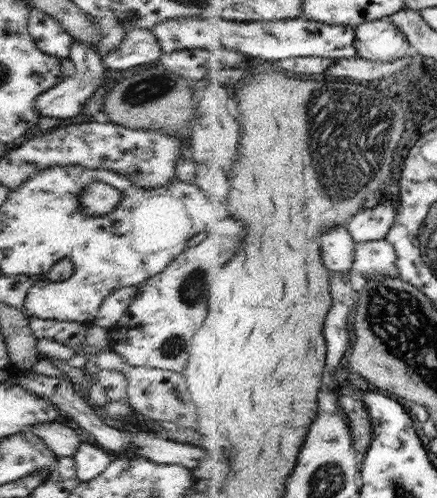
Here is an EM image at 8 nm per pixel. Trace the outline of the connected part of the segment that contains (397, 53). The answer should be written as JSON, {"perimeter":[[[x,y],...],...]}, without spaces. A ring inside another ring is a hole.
{"perimeter":[[[391,19],[363,22],[357,26],[358,56],[390,64],[413,52],[407,34]]]}

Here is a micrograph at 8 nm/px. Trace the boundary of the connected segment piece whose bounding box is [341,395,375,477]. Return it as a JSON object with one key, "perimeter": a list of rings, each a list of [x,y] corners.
{"perimeter":[[[342,395],[341,408],[343,408],[343,412],[348,417],[350,428],[353,431],[354,448],[357,448],[358,452],[360,452],[361,465],[359,466],[360,473],[358,476],[360,477],[365,465],[365,456],[362,456],[362,454],[365,455],[372,444],[375,429],[374,423],[369,408],[367,408],[367,404],[363,399],[356,400],[352,396]]]}

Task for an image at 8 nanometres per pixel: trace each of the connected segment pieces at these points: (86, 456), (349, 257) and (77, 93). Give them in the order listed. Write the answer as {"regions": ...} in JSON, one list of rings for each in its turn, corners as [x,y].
{"regions":[[[[82,441],[76,454],[74,454],[76,463],[77,477],[84,482],[95,479],[102,474],[111,463],[113,456],[106,452],[100,446],[92,445],[86,441]]],[[[347,225],[337,226],[324,236],[324,256],[326,266],[336,272],[352,276],[357,259],[357,240],[352,236]]],[[[73,39],[69,52],[70,60],[76,66],[74,74],[64,78],[56,87],[40,95],[35,100],[35,108],[41,116],[52,116],[58,119],[70,119],[80,114],[86,101],[89,101],[92,92],[96,92],[105,80],[105,73],[108,71],[104,66],[101,57],[86,43]]]]}

